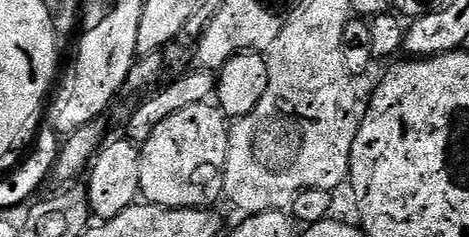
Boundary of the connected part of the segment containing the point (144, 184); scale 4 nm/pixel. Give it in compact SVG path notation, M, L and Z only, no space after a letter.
M207 102L204 104L197 104L196 106L187 106L184 110L179 110L177 114L172 114L172 118L164 118L164 122L160 122L160 126L156 126L156 130L152 130L152 134L148 138L146 144L141 145L142 157L140 158L140 186L142 187L140 196L143 201L147 204L159 204L162 208L209 208L217 205L217 200L220 201L224 196L224 170L226 169L226 163L228 162L228 138L230 137L230 124L228 123L227 117L223 116L222 109L215 106L213 103Z

